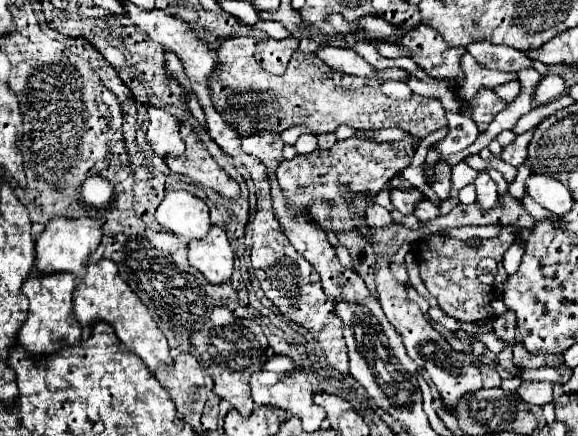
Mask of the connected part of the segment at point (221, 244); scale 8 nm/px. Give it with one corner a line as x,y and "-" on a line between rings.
211,227
207,237
205,239
199,239
199,241
191,241
189,243
189,263
201,271
205,275
205,279
209,283
223,283
223,281
229,281
231,273
233,273
233,249
227,241
227,235
221,227

